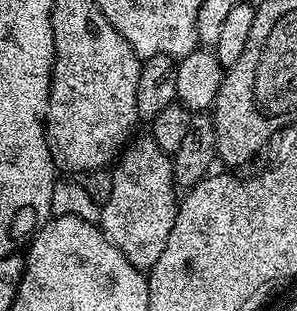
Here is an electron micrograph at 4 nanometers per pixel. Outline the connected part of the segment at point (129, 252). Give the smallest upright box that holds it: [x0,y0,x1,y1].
[99,137,179,269]

